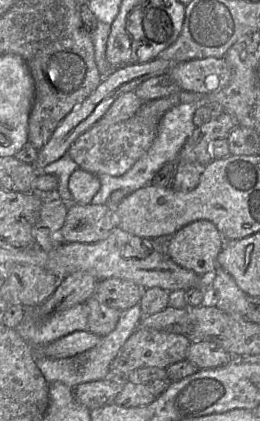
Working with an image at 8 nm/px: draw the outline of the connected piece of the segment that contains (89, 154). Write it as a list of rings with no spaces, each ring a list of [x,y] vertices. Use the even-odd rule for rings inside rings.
[[[137,115],[115,124],[96,123],[74,141],[67,154],[79,169],[86,172],[97,176],[121,176],[151,147],[157,135],[158,124],[157,121],[147,121]]]

